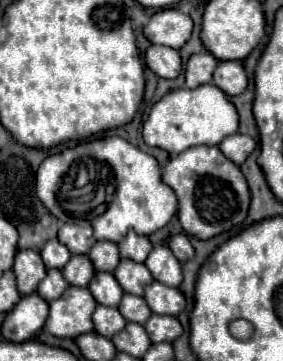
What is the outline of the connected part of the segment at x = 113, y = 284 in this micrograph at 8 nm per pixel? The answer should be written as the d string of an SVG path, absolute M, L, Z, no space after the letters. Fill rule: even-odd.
M96 273L94 279L90 281L88 289L100 305L108 305L108 307L118 307L120 299L124 295L124 291L120 289L120 285L112 273Z

